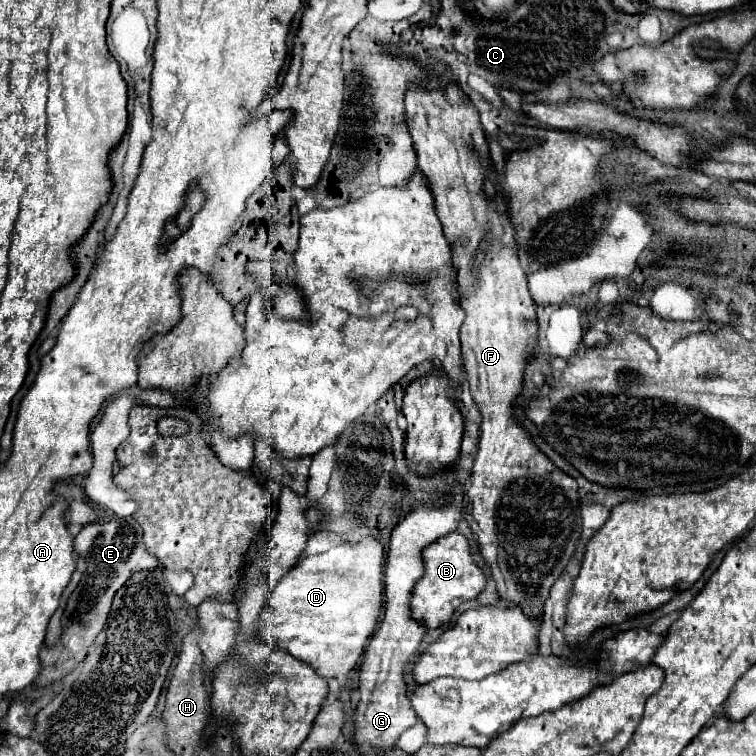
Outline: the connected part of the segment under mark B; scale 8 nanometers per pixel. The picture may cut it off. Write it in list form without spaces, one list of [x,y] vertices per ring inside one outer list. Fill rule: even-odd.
[[[449,533],[437,539],[435,543],[423,549],[421,559],[425,565],[425,573],[411,591],[409,611],[413,621],[419,621],[427,629],[437,629],[451,619],[453,611],[461,603],[475,599],[485,589],[485,575],[473,563],[469,553],[469,543],[461,533]]]

